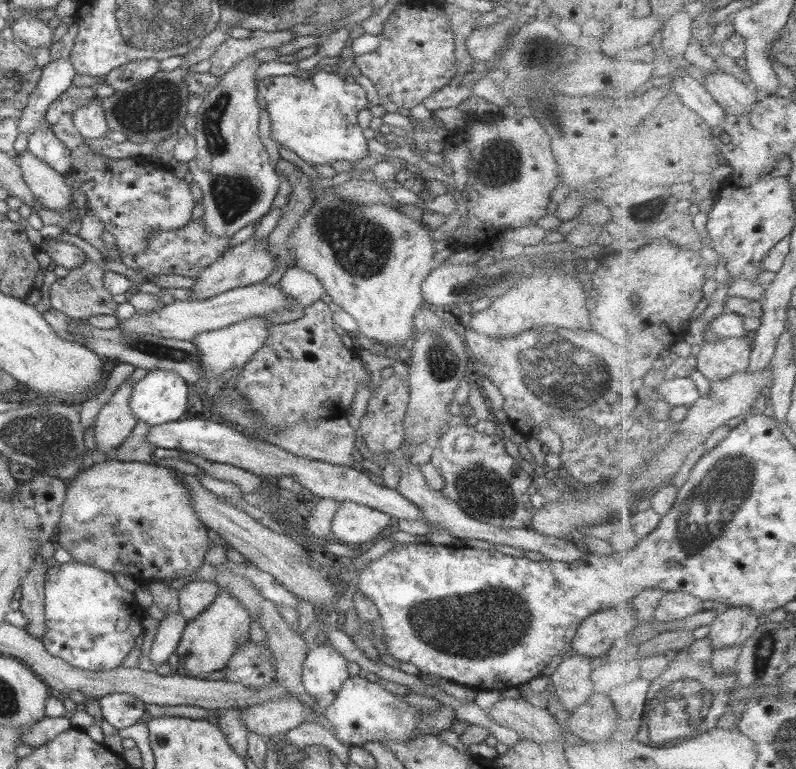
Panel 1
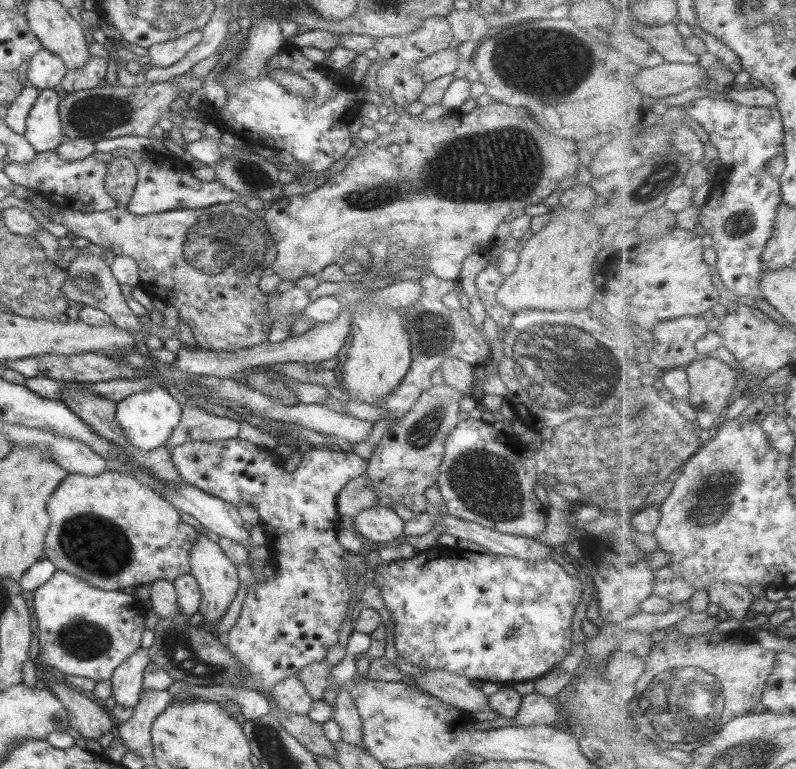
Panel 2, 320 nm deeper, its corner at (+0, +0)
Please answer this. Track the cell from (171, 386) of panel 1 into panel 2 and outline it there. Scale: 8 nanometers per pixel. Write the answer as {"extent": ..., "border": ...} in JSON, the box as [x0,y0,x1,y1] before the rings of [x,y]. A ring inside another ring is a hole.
{"extent":[114,385,181,450],"border":[[[152,385],[151,388],[126,396],[116,403],[114,419],[131,447],[139,450],[157,449],[163,447],[172,435],[172,430],[180,419],[181,402],[170,389]]]}

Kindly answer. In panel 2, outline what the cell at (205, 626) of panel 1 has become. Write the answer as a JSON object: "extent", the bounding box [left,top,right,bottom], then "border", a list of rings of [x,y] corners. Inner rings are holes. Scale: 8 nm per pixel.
{"extent":[188,534,240,631],"border":[[[198,534],[192,542],[188,561],[190,564],[189,573],[196,581],[201,596],[198,611],[201,612],[203,621],[200,626],[213,631],[212,627],[219,622],[219,618],[225,614],[229,603],[240,592],[236,567],[229,557],[225,556],[215,538],[201,534]]]}

